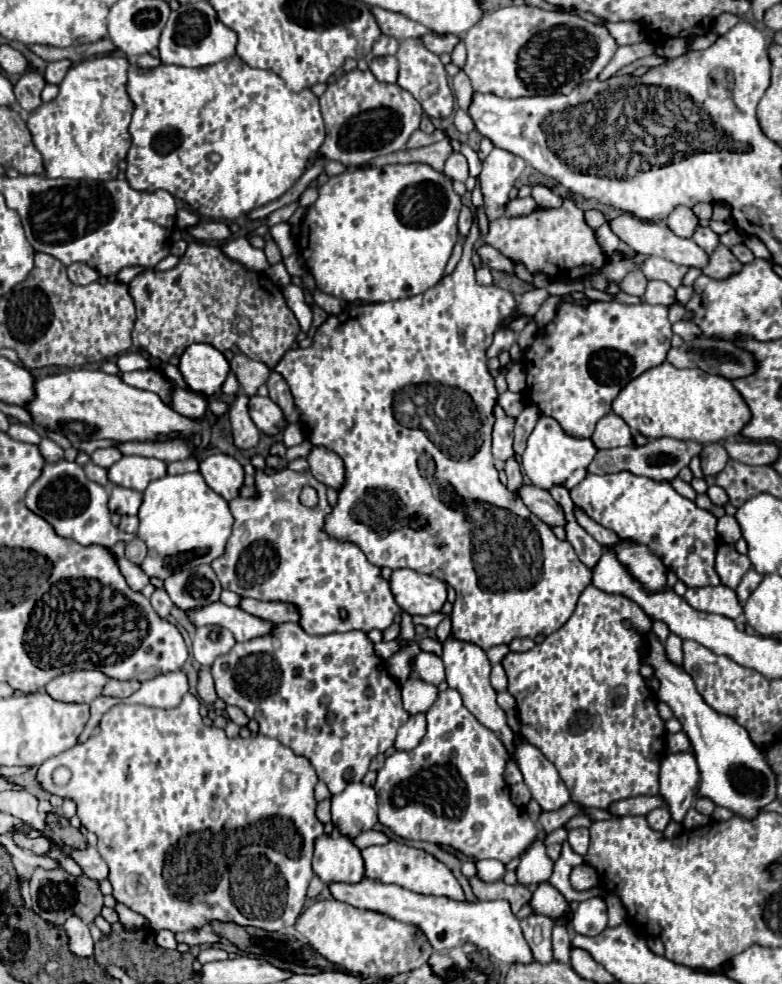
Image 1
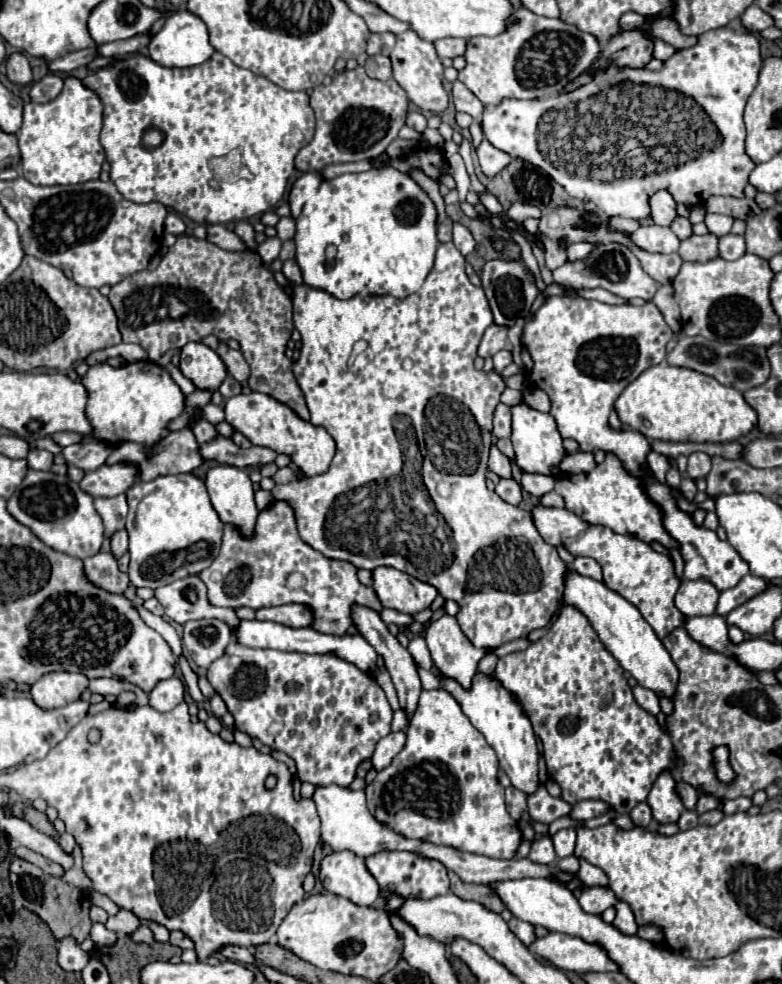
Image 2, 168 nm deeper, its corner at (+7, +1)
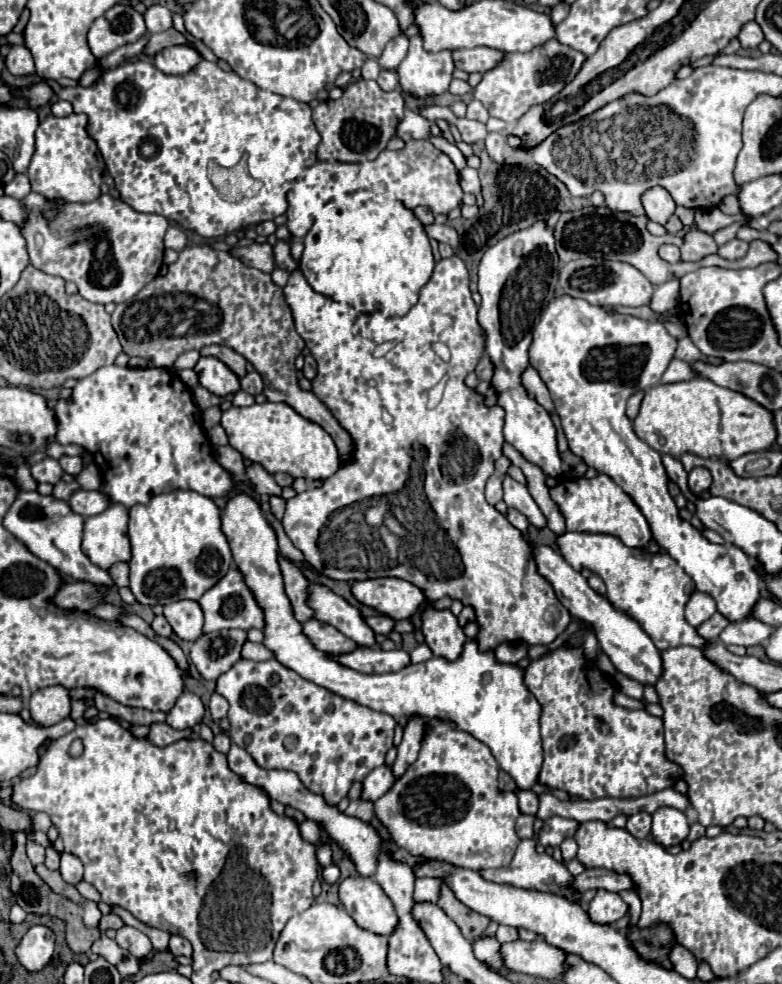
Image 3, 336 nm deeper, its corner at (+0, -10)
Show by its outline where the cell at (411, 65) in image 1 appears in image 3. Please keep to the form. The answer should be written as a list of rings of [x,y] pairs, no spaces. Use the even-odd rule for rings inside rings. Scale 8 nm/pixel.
[[[422,37],[410,39],[410,49],[404,61],[398,65],[398,79],[404,93],[426,97],[448,91],[454,73],[452,51],[430,53],[422,45]]]

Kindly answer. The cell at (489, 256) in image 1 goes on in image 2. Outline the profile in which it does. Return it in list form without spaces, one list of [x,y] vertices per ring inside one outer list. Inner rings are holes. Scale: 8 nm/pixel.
[[[455,222],[455,226],[453,226],[453,242],[455,242],[455,246],[459,248],[459,252],[463,256],[467,256],[467,254],[471,254],[475,250],[475,238],[459,222]]]

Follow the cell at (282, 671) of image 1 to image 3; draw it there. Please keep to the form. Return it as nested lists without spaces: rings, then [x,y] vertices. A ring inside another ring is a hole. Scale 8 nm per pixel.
[[[240,659],[218,679],[216,691],[230,703],[230,737],[238,747],[244,747],[264,769],[294,771],[308,791],[322,795],[324,801],[332,805],[338,805],[348,795],[354,781],[362,781],[372,769],[384,765],[386,751],[392,747],[396,727],[394,717],[332,695],[330,691],[298,677],[276,659],[262,663]]]

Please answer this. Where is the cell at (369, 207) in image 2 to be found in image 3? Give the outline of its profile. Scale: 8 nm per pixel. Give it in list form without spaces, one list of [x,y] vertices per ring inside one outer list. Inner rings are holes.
[[[356,191],[346,195],[342,201],[330,201],[324,205],[322,213],[304,237],[304,253],[298,265],[316,293],[332,297],[334,301],[344,301],[364,313],[402,317],[418,303],[420,289],[432,275],[434,257],[424,225],[410,209],[400,201],[390,201],[372,191]]]

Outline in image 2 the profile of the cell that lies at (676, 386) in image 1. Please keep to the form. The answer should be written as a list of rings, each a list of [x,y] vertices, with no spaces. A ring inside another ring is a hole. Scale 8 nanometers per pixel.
[[[657,364],[647,368],[637,380],[633,380],[617,398],[615,410],[619,420],[641,432],[649,440],[667,440],[667,442],[733,442],[739,436],[747,434],[757,424],[755,410],[743,400],[743,394],[731,386],[719,384],[715,378],[689,368],[675,368],[669,364]]]

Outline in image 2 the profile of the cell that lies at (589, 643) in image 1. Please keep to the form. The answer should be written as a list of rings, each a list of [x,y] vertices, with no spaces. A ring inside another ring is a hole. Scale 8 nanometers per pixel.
[[[563,606],[557,620],[543,638],[529,644],[527,650],[499,658],[495,676],[503,688],[519,698],[521,706],[529,714],[533,730],[543,744],[547,774],[561,786],[561,798],[569,804],[597,798],[609,802],[617,814],[629,814],[639,802],[647,798],[659,772],[665,768],[675,768],[671,738],[657,724],[657,718],[635,702],[621,664],[601,644],[597,632],[593,632],[593,626],[589,620],[585,620],[585,616],[581,616],[581,612],[577,612],[577,608]]]

